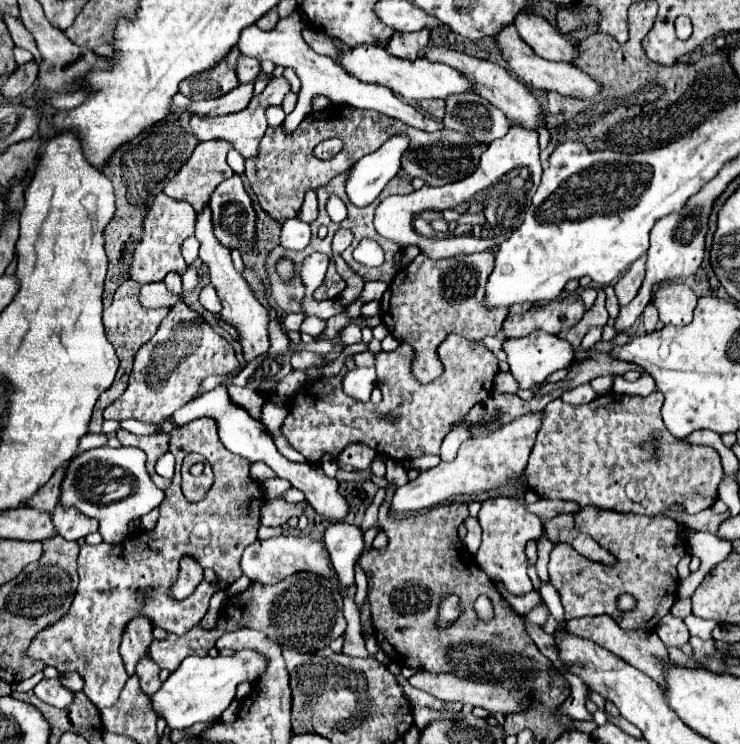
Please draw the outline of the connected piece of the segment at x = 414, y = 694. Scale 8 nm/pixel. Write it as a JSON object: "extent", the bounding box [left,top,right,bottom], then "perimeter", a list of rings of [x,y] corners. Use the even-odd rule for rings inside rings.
{"extent":[396,675,445,711],"perimeter":[[[403,675],[396,676],[403,692],[412,706],[431,707],[437,711],[444,710],[445,702],[439,700],[426,692],[413,688]]]}

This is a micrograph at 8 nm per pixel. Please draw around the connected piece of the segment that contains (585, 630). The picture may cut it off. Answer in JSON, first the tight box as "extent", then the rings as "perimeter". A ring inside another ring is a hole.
{"extent":[567,616,673,686],"perimeter":[[[585,616],[585,618],[573,618],[567,620],[567,632],[573,632],[575,636],[593,640],[595,644],[599,644],[601,648],[621,656],[625,662],[629,662],[631,666],[639,668],[641,672],[645,672],[647,676],[651,676],[653,680],[657,680],[661,686],[665,686],[665,668],[673,662],[669,662],[667,650],[661,648],[661,640],[655,632],[641,632],[641,630],[623,630],[619,628],[617,622],[613,622],[609,616]]]}

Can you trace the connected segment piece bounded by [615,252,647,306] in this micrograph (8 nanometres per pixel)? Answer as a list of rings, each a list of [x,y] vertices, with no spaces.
[[[645,252],[643,256],[641,256],[639,260],[635,260],[635,262],[631,264],[631,268],[617,280],[617,284],[615,284],[615,294],[617,294],[621,306],[629,304],[629,302],[637,296],[637,292],[639,292],[639,288],[641,288],[641,282],[643,282],[643,278],[645,278],[646,260],[647,254]]]

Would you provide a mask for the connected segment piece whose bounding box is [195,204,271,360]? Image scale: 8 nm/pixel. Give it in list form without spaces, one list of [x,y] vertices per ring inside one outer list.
[[[205,204],[205,208],[197,214],[197,222],[195,222],[195,238],[201,242],[201,248],[199,248],[199,258],[203,260],[203,264],[207,264],[207,272],[209,272],[209,282],[211,286],[217,290],[217,296],[223,304],[223,318],[233,324],[239,334],[241,334],[241,346],[243,346],[243,354],[245,354],[245,360],[249,356],[257,356],[253,352],[257,352],[257,346],[261,340],[263,340],[263,332],[267,332],[267,326],[269,326],[269,314],[265,308],[261,308],[261,304],[255,300],[255,296],[251,294],[247,282],[243,280],[241,274],[235,272],[233,268],[233,260],[231,260],[231,254],[229,254],[229,248],[225,248],[213,234],[213,220],[211,220],[211,212],[209,212],[209,206]]]

